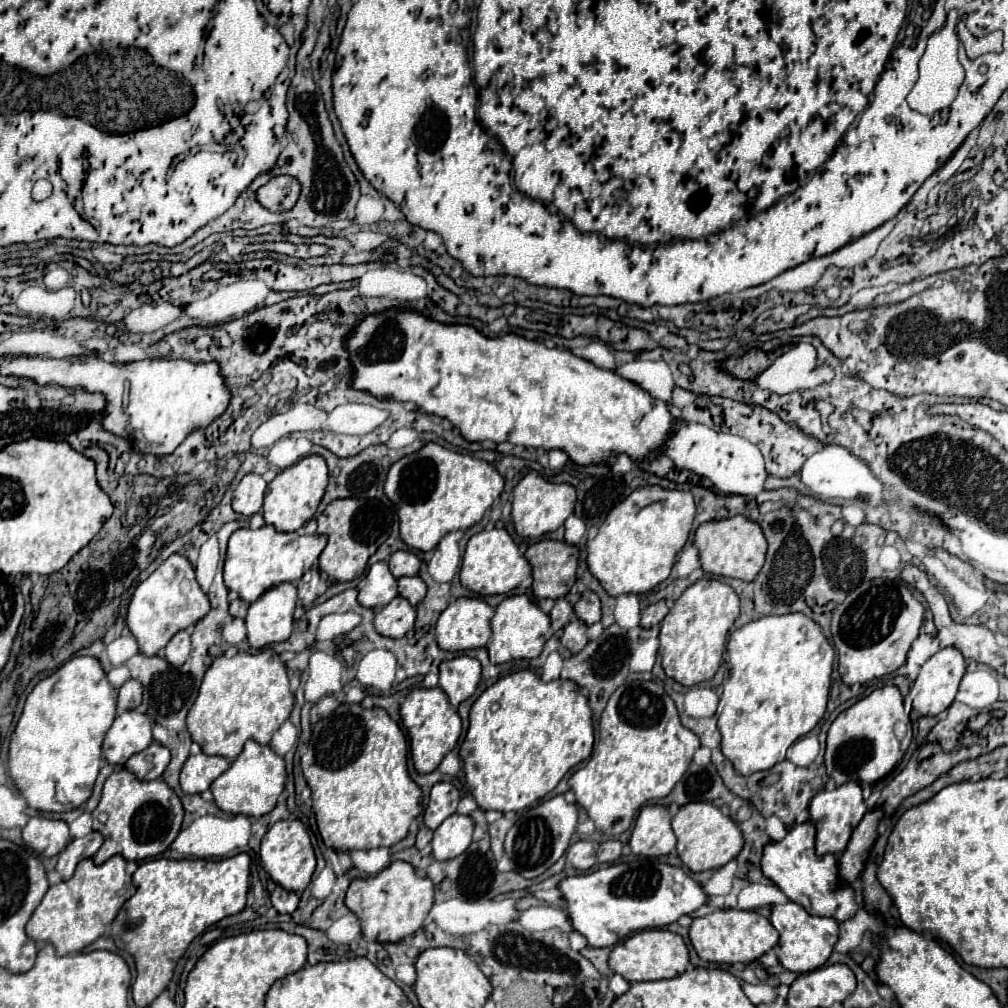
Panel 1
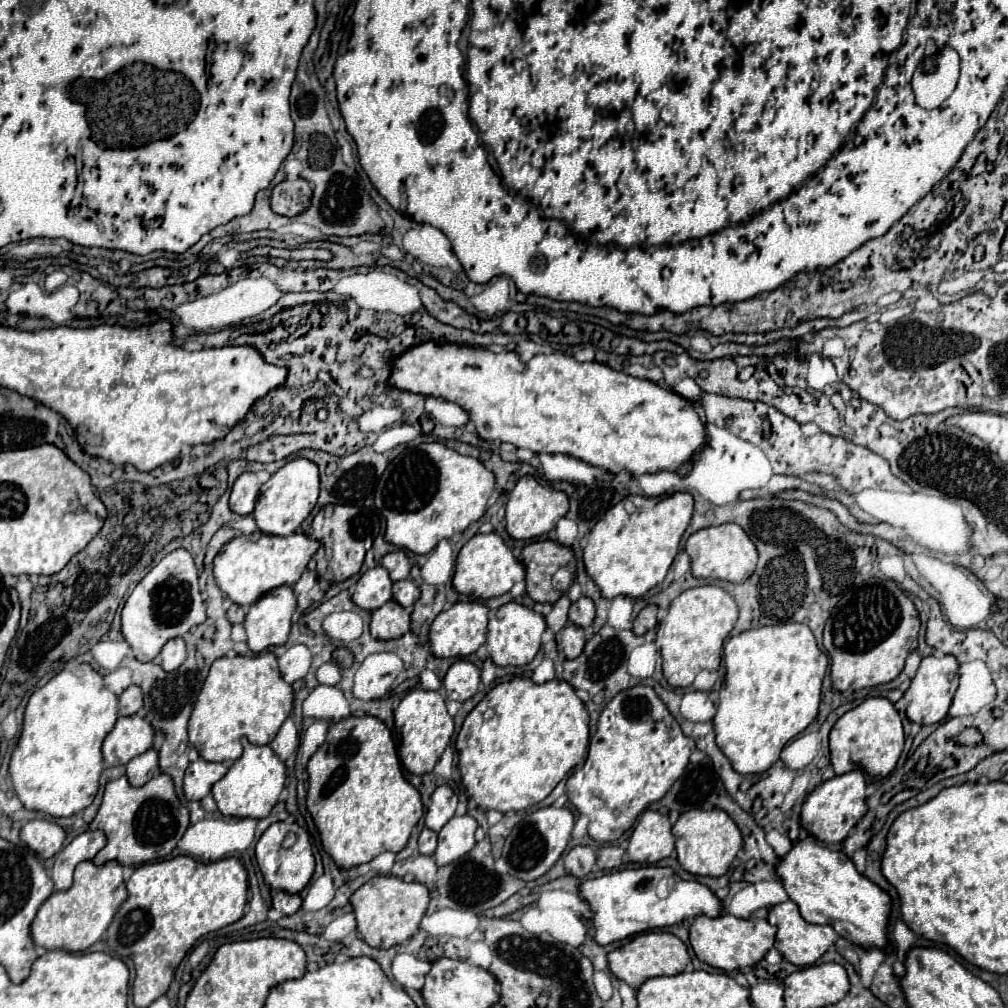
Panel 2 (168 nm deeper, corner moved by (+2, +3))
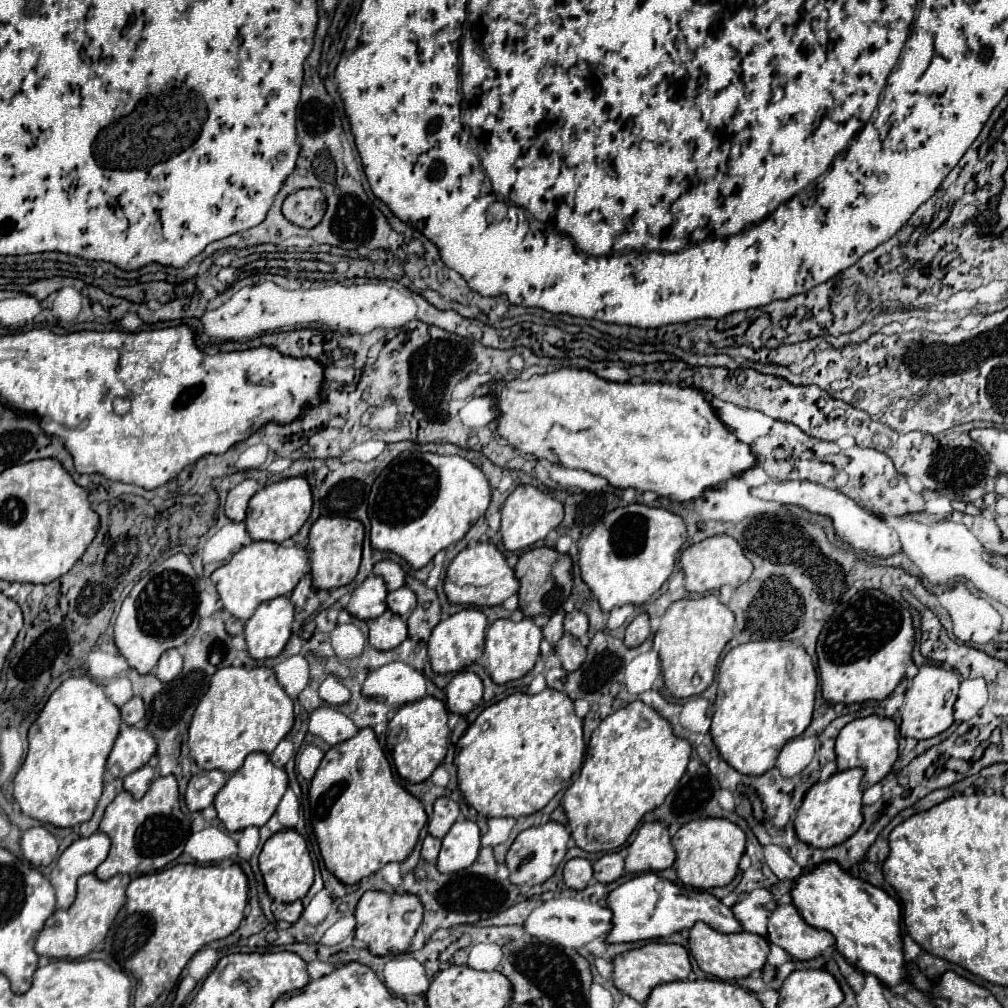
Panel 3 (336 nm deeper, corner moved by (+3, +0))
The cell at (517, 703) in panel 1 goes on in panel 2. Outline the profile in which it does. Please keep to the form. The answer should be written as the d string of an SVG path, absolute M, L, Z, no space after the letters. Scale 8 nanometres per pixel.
M516 677L512 681L506 681L506 683L500 683L496 685L474 709L472 713L466 717L464 725L462 725L462 731L458 733L456 737L456 749L458 749L458 769L460 769L462 785L466 787L466 791L470 793L470 797L478 803L480 809L484 811L490 811L490 809L496 809L496 811L520 811L520 809L526 809L530 805L536 805L540 803L542 799L546 799L552 789L564 779L564 775L568 775L570 769L574 769L578 763L582 763L586 759L586 753L588 753L588 711L584 709L584 703L578 699L576 691L566 683L566 681L558 681L558 679L552 679L548 683L542 683L542 685L536 685L532 683L530 679L524 679L524 677Z

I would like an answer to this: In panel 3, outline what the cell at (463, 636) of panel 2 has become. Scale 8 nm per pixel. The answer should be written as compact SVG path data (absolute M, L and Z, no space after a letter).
M465 608L445 620L441 620L427 642L429 650L429 660L435 672L447 674L447 672L459 672L461 668L473 664L481 652L483 652L483 642L485 642L485 630L487 630L487 616L477 610L477 608Z

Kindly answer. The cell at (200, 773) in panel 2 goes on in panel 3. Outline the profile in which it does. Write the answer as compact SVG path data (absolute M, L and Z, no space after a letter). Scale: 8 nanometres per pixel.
M203 770L191 776L185 790L185 804L191 812L199 812L213 804L215 794L225 786L225 774L221 770Z

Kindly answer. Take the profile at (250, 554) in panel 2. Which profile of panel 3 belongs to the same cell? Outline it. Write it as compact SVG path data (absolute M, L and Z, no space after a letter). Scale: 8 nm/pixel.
M261 540L251 542L249 546L243 546L239 552L235 552L227 564L219 566L211 574L211 580L219 592L223 608L239 620L249 620L261 602L275 596L289 596L299 578L307 572L307 562L309 552L305 548Z

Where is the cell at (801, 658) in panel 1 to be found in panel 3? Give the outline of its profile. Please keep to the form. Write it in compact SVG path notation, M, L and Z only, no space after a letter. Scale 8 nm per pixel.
M755 640L731 648L719 666L719 690L711 736L723 760L741 774L761 776L775 766L775 760L787 740L801 736L811 724L817 694L817 672L803 646L789 640Z

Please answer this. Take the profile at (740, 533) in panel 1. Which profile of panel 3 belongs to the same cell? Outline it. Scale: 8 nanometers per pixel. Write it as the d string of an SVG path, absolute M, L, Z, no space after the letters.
M727 534L705 538L705 540L689 546L687 550L683 550L681 568L685 572L685 588L689 592L699 592L699 594L717 592L721 586L737 588L739 584L747 582L753 572L753 564L743 554L743 548L739 546L739 542Z

